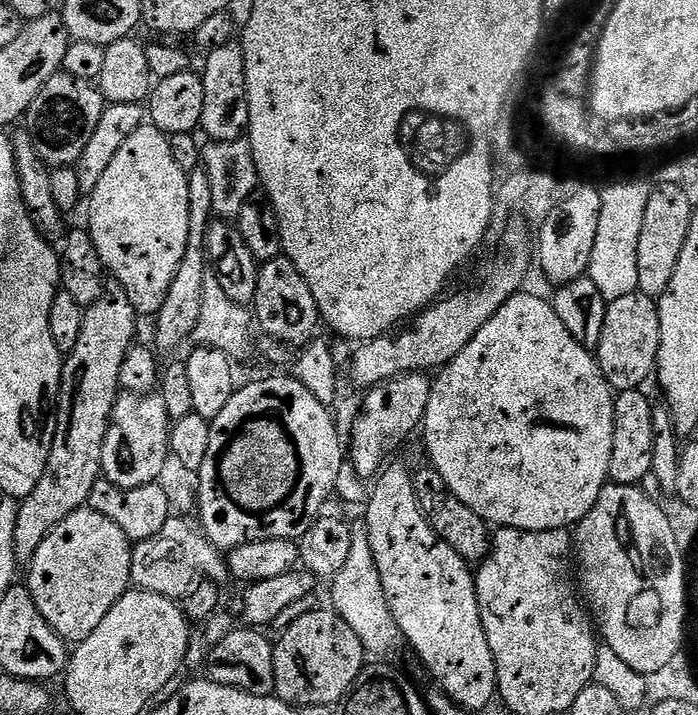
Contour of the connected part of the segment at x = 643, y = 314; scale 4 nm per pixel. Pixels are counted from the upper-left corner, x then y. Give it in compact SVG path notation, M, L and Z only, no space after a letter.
M637 290L626 294L626 298L607 301L594 359L600 365L600 373L608 387L617 393L639 389L640 383L653 375L659 341L660 309L653 297Z

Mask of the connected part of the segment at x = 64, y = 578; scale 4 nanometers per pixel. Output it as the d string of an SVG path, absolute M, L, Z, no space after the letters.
M87 506L71 512L61 524L53 526L27 561L26 587L38 614L61 640L85 640L129 591L132 549L128 536L110 518L102 518L102 514Z

